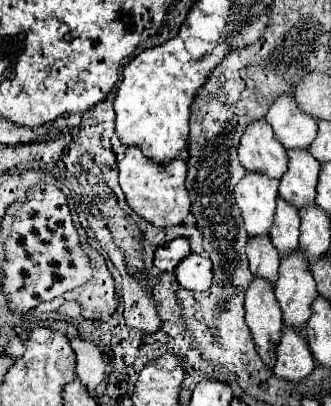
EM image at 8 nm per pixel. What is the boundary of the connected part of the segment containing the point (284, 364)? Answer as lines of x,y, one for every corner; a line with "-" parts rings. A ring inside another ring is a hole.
283,328
283,340
279,342
277,362
273,368
277,378
297,384
307,380
313,374
313,368
315,360
303,336
295,336
295,332
287,332
287,328

